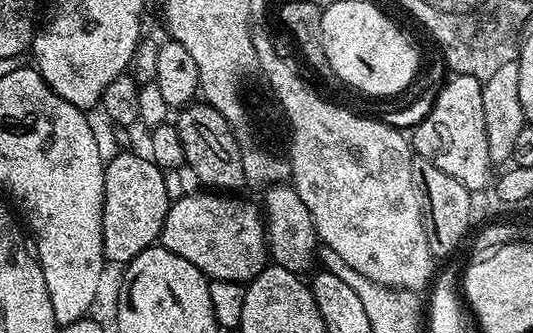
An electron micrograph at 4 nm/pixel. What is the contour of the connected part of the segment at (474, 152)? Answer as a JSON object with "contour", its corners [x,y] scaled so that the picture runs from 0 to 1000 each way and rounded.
{"contour":[[[852,225],[837,258],[822,267],[822,291],[803,345],[786,375],[773,387],[773,447],[790,480],[811,489],[811,502],[826,502],[833,526],[848,526],[856,550],[863,550],[884,574],[904,568],[919,544],[923,486],[916,465],[916,393],[908,393],[908,285],[904,246],[886,225]]]}

